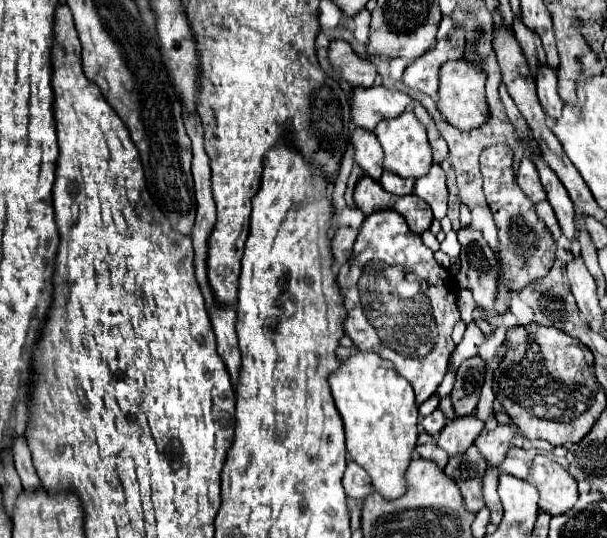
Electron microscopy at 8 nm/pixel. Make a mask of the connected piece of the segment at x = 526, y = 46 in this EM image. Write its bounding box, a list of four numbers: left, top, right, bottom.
[513,17,545,75]

